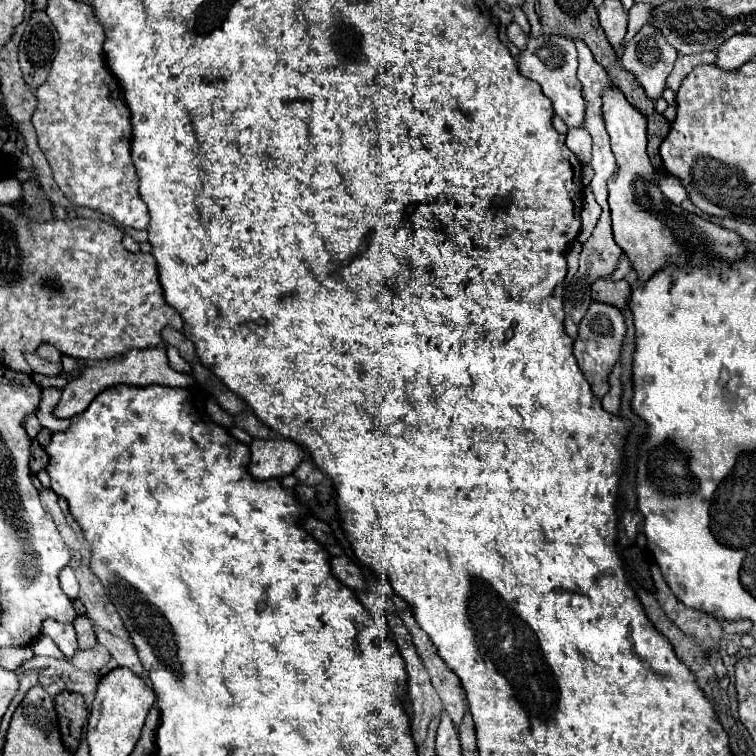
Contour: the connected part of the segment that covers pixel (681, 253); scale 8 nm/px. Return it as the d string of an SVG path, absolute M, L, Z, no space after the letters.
M608 88L602 96L602 112L616 156L616 172L608 180L608 204L612 210L612 230L616 244L628 256L640 282L646 282L664 266L708 266L714 260L738 262L748 256L744 240L694 212L666 202L656 186L656 170L646 154L646 118L628 104L622 92Z

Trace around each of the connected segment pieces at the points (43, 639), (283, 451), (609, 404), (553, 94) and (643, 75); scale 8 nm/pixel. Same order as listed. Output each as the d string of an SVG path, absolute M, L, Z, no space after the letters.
M40 636L30 644L32 652L38 656L54 656L54 658L64 658L62 652L56 648L56 644L48 636Z
M252 440L248 472L256 480L288 476L302 456L302 448L292 440Z
M614 366L614 374L610 376L610 392L602 398L602 408L610 414L618 414L620 410L620 398L622 398L622 366Z
M538 36L530 38L526 50L518 56L518 70L522 76L536 80L542 86L542 92L552 100L554 112L572 128L584 122L584 98L582 98L582 84L576 78L578 68L578 54L576 46L570 38L562 36Z
M646 24L626 44L622 54L622 68L632 72L644 88L646 96L656 102L662 98L666 78L672 72L676 56L676 50L662 38L662 34L654 26Z

